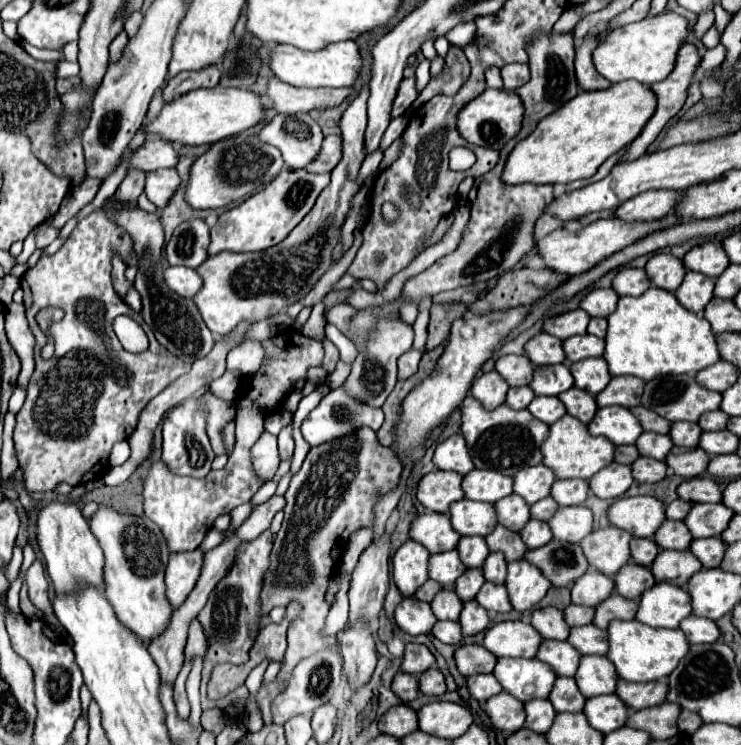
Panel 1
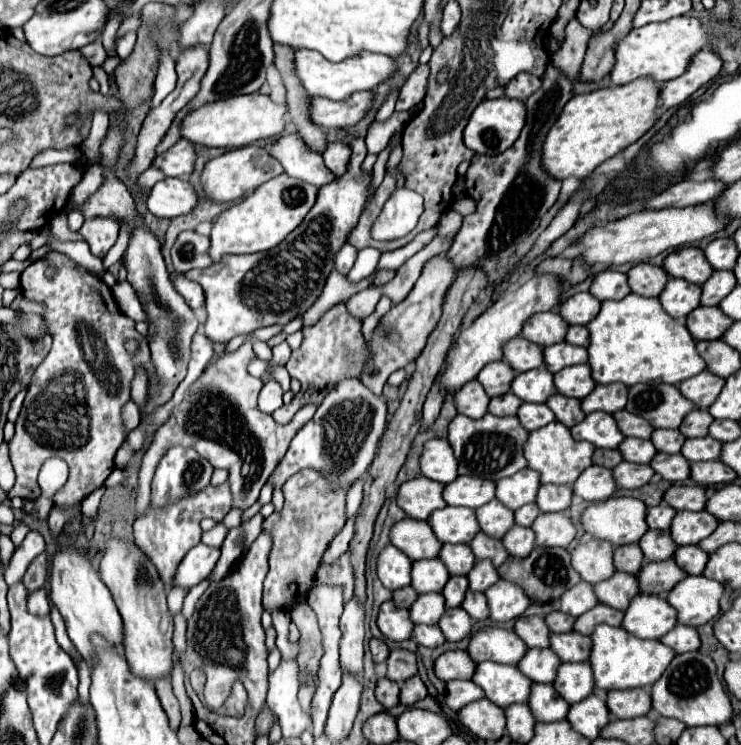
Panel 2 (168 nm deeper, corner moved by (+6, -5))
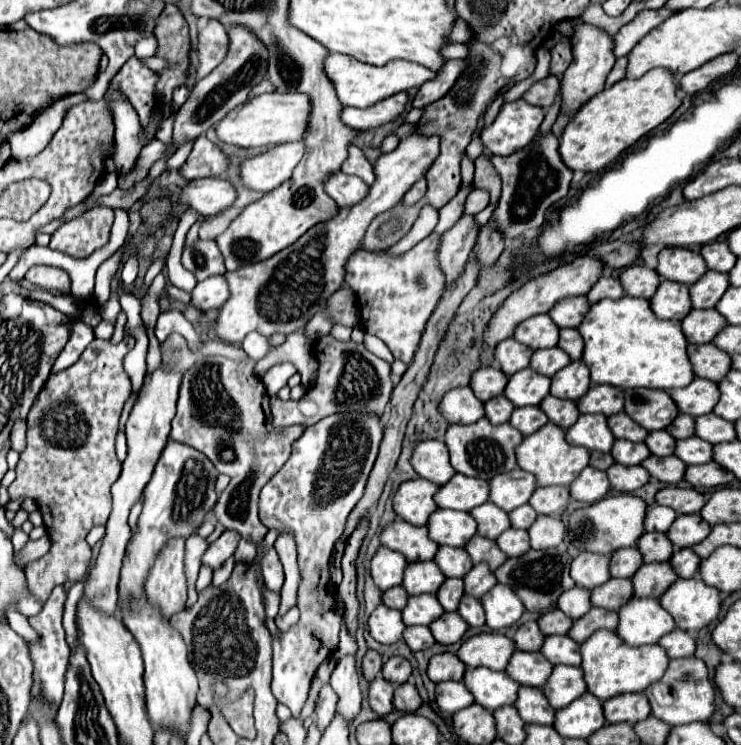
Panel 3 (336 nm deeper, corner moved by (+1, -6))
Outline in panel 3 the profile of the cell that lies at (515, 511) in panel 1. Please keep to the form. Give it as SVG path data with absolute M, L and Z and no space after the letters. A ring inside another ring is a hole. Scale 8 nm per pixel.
M485 502L483 506L477 506L469 512L475 522L477 522L477 534L485 536L485 538L497 538L501 532L505 532L507 528L511 528L509 516L507 512L503 512L501 508L497 508L491 502Z

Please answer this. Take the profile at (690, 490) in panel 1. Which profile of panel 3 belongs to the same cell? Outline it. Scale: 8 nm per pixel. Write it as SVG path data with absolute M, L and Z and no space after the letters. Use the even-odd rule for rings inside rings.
M677 486L659 490L655 494L655 502L673 508L677 514L695 514L705 506L703 494L699 494L693 488L677 488Z

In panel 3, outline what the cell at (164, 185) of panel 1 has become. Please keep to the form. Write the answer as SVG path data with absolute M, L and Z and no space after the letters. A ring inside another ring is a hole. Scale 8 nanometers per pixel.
M199 178L191 180L181 192L179 200L195 208L201 216L215 216L229 208L237 198L235 186L225 178Z

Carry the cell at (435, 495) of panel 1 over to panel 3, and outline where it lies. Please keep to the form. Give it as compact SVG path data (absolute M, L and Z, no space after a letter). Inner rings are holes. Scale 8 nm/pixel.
M423 478L407 480L399 484L395 496L393 496L393 510L397 516L407 520L415 526L425 526L429 516L437 510L437 504L433 500L435 492L439 488Z

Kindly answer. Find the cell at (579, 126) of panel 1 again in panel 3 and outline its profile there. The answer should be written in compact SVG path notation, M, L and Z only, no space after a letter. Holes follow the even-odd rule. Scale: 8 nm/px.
M655 68L649 70L643 78L623 78L611 88L605 88L593 96L575 114L575 118L569 120L559 140L559 152L567 168L581 172L599 172L607 168L623 150L663 124L681 106L677 88L677 80L669 70Z

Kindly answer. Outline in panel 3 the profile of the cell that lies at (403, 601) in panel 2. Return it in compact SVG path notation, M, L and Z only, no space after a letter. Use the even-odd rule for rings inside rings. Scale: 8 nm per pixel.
M393 586L389 590L383 592L383 604L387 608L397 608L397 610L403 610L403 606L407 604L407 592L403 590L403 586Z

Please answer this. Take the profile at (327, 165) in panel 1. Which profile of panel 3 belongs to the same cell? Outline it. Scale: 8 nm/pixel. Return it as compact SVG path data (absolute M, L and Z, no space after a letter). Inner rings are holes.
M351 146L351 148L349 148L349 158L345 160L341 172L345 172L345 174L355 174L355 176L363 178L369 186L375 182L373 166L371 166L369 160L365 158L363 150L359 150L357 146Z

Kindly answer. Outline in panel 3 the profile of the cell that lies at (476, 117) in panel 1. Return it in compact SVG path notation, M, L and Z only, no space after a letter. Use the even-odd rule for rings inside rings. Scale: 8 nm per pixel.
M521 98L501 108L495 122L483 128L481 140L491 154L515 154L515 150L523 150L523 146L527 146L535 138L543 118L543 108L531 106Z

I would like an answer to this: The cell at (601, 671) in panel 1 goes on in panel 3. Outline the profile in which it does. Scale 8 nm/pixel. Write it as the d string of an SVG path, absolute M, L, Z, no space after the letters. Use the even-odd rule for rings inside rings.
M555 666L549 676L549 682L541 690L545 698L551 702L551 706L559 710L587 690L583 670L575 666Z

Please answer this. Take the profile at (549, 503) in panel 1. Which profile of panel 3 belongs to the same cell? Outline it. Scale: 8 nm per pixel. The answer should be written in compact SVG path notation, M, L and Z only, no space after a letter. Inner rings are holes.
M523 504L517 510L509 512L509 520L511 520L513 528L525 528L527 530L527 526L531 526L535 522L535 518L537 518L537 514L529 504Z

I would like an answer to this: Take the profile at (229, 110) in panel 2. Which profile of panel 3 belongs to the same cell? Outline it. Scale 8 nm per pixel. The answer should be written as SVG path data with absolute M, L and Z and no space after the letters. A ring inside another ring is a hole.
M271 92L255 96L245 102L239 110L227 114L219 124L215 124L217 136L235 146L243 148L261 148L261 146L277 146L287 142L299 142L307 134L307 122L311 112L311 100L307 94L299 92Z

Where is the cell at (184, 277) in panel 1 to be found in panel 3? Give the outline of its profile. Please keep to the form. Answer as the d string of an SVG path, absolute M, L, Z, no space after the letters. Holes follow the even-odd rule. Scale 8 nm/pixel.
M211 276L195 286L191 292L191 304L201 312L209 308L221 308L229 294L231 292L227 290L227 280L223 276Z

